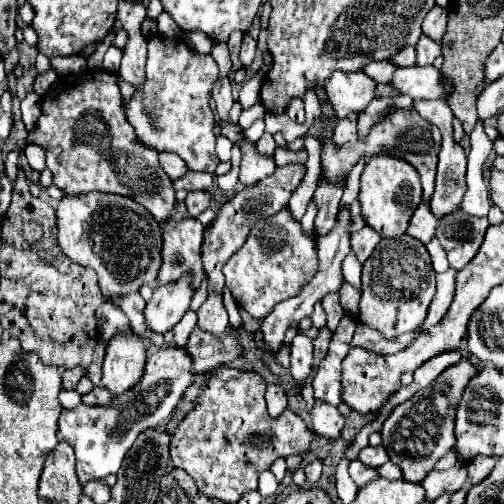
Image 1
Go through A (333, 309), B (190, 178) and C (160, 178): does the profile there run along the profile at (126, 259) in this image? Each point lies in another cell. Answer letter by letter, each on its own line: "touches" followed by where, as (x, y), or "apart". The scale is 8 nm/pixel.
A: apart
B: apart
C: touches (119, 194)

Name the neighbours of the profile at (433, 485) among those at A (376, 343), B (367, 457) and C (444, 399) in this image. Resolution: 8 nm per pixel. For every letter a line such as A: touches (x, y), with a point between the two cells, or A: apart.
A: apart
B: apart
C: touches (425, 476)

